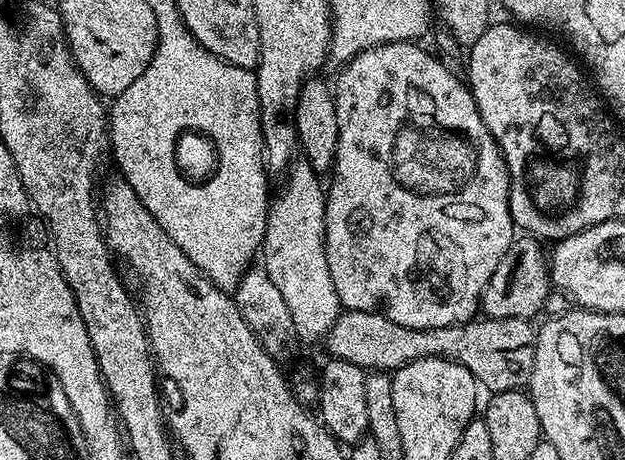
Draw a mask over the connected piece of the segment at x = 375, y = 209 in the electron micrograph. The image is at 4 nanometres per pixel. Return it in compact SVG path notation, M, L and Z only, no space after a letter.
M396 41L395 43L387 43L386 45L376 45L367 51L363 51L359 55L355 55L355 59L348 61L340 70L341 73L337 77L337 85L335 81L335 92L333 102L335 103L335 111L339 119L339 147L335 151L335 163L331 170L331 178L333 182L328 182L327 192L325 194L325 250L327 251L327 268L331 270L331 283L335 283L335 295L339 295L342 310L354 309L355 311L371 311L372 313L382 313L387 319L391 319L391 323L399 323L399 327L407 327L408 329L430 329L431 327L447 327L448 325L461 325L465 321L474 320L478 316L481 296L487 287L487 283L491 279L491 275L495 271L495 267L499 267L499 263L503 259L503 255L507 255L507 251L513 246L515 240L515 226L513 216L509 210L508 200L503 199L503 193L497 189L485 189L489 177L502 176L505 173L505 163L501 159L500 152L497 148L496 141L487 131L487 127L483 123L483 119L477 110L477 104L473 98L473 93L469 89L468 84L464 80L461 81L452 73L450 66L446 64L440 56L432 55L425 49L420 49L420 44L412 41Z

